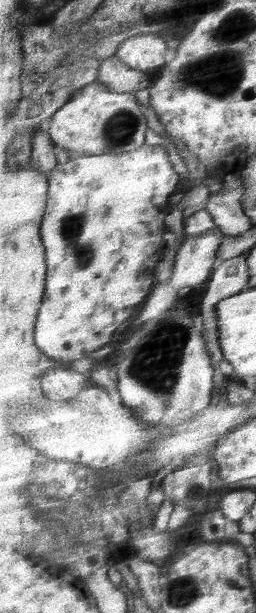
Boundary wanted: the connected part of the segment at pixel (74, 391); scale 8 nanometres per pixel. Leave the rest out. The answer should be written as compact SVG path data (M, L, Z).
M62 363L54 365L44 376L44 391L48 398L66 401L76 398L78 393L93 385L90 373L80 373L72 369L62 367Z

